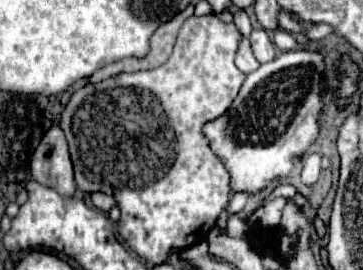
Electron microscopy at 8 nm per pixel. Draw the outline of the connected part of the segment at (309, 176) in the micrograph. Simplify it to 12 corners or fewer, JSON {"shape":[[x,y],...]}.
{"shape":[[308,155],[302,183],[314,185],[320,177],[320,155]]}

